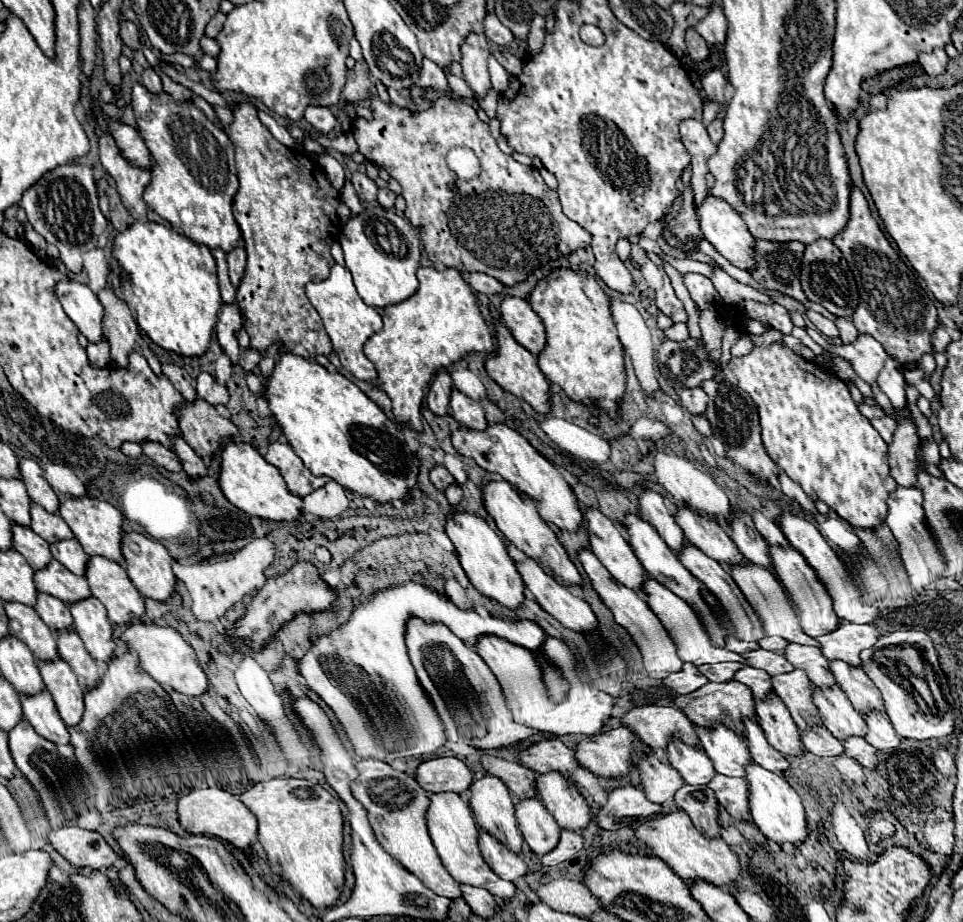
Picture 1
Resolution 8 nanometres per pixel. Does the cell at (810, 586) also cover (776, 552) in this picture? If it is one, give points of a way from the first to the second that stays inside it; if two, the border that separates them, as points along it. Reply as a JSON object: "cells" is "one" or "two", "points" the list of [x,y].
{"cells":"one","points":[[788,575]]}

